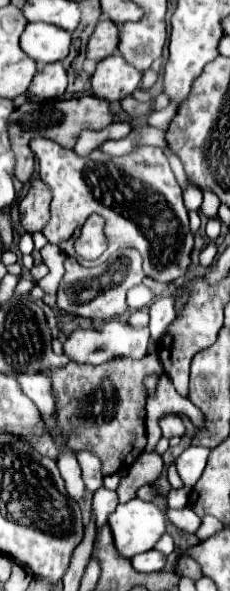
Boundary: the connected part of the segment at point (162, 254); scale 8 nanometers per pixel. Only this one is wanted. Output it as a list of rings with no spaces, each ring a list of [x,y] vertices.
[[[35,137],[29,143],[29,147],[39,159],[39,177],[43,179],[43,183],[51,187],[51,193],[53,193],[51,219],[47,227],[43,229],[43,235],[49,239],[49,243],[65,245],[67,241],[79,235],[81,225],[85,223],[89,215],[99,213],[107,219],[107,223],[113,223],[111,225],[113,229],[121,229],[123,233],[127,233],[127,241],[131,241],[133,249],[137,249],[143,257],[147,277],[161,281],[161,283],[173,283],[179,277],[185,277],[191,265],[191,251],[195,245],[195,237],[189,229],[189,217],[183,205],[181,187],[161,147],[145,147],[143,151],[139,151],[139,155],[129,153],[123,157],[109,157],[101,151],[93,151],[89,157],[77,157],[73,151],[45,137]]]

